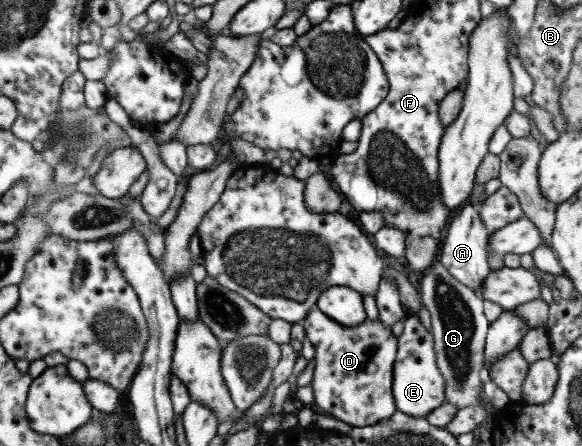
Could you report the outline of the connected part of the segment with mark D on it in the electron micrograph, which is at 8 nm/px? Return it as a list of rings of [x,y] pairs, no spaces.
[[[315,306],[310,308],[301,324],[314,350],[310,387],[315,406],[351,427],[369,426],[388,419],[395,411],[391,383],[397,348],[396,338],[390,327],[383,326],[378,319],[370,321],[367,318],[353,327],[346,327],[329,319]]]

